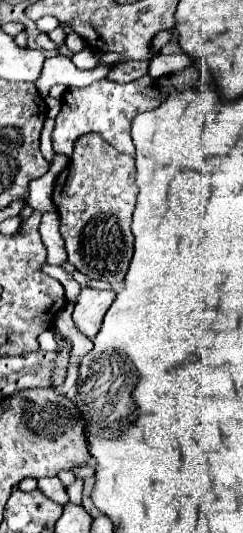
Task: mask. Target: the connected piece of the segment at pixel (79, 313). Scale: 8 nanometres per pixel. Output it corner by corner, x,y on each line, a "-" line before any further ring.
82,288
78,294
78,302
74,304
74,326
88,338
94,338
102,326
102,318
108,312
110,304
114,302
112,290
94,290

